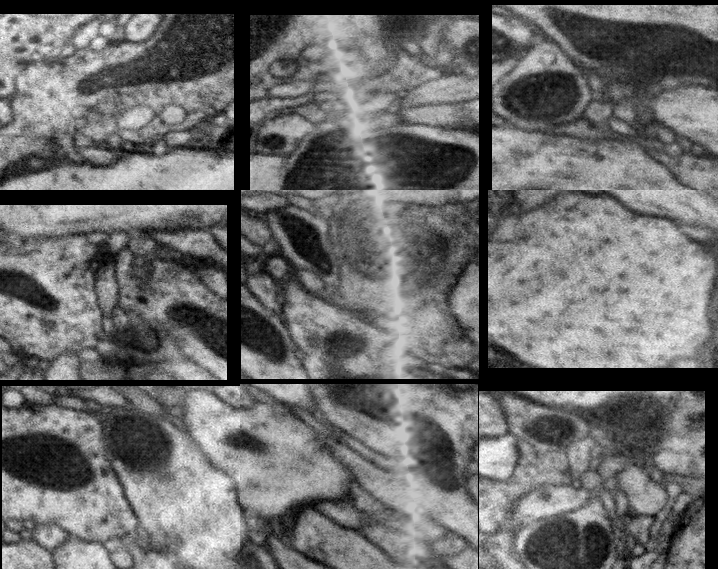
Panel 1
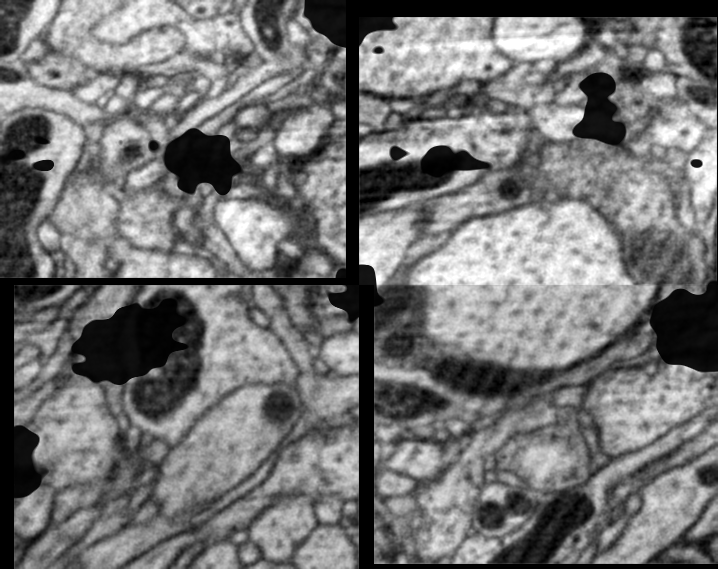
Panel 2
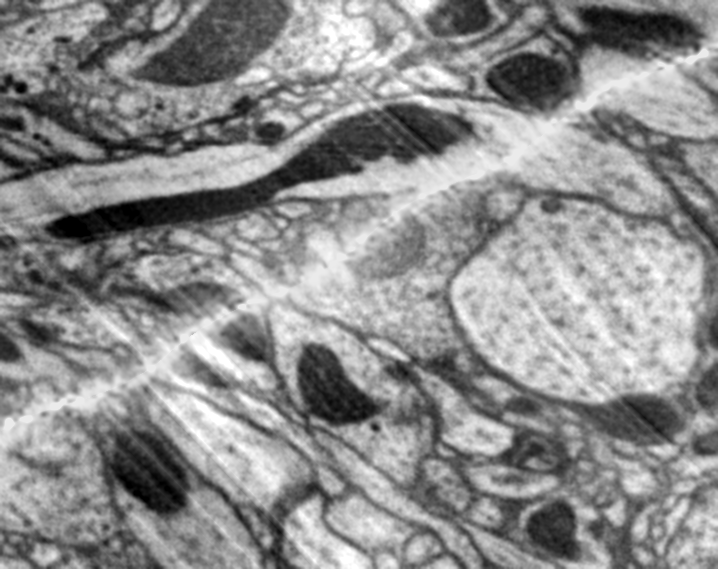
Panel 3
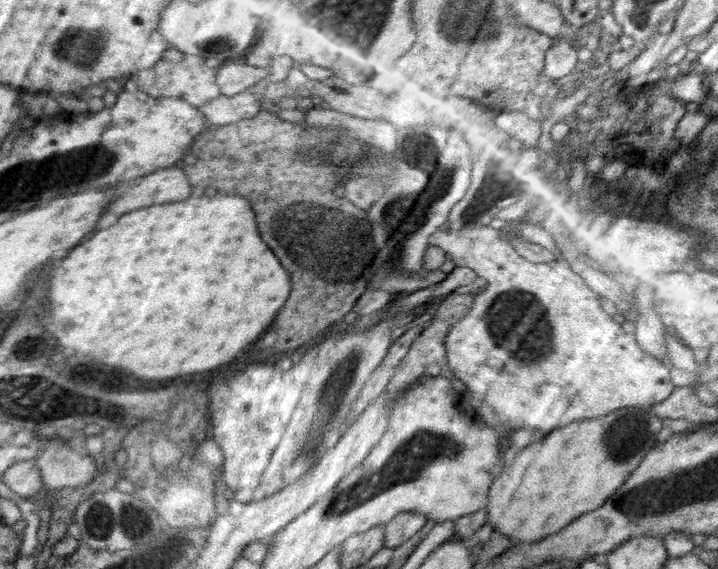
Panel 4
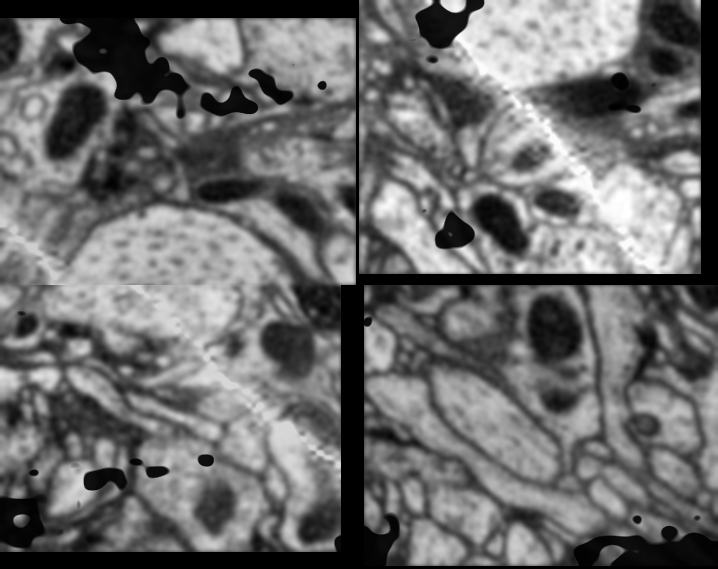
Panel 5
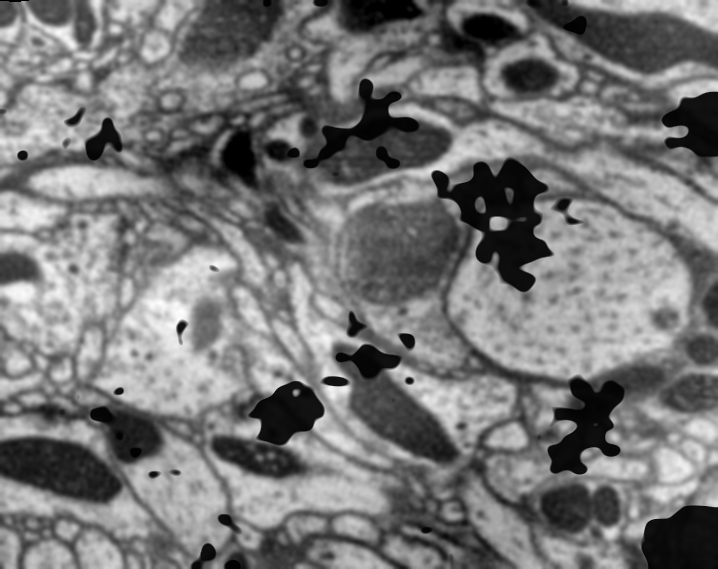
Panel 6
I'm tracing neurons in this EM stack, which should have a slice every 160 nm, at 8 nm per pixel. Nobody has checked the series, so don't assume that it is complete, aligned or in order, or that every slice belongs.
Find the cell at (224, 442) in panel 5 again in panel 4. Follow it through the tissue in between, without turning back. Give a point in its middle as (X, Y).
(544, 344)

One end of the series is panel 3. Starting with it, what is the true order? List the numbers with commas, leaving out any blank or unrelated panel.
3, 1, 6, 4, 2, 5

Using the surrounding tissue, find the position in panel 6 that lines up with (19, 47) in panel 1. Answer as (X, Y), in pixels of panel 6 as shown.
(31, 58)

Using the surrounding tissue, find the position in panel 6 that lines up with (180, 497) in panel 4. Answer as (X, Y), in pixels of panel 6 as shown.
(527, 470)

